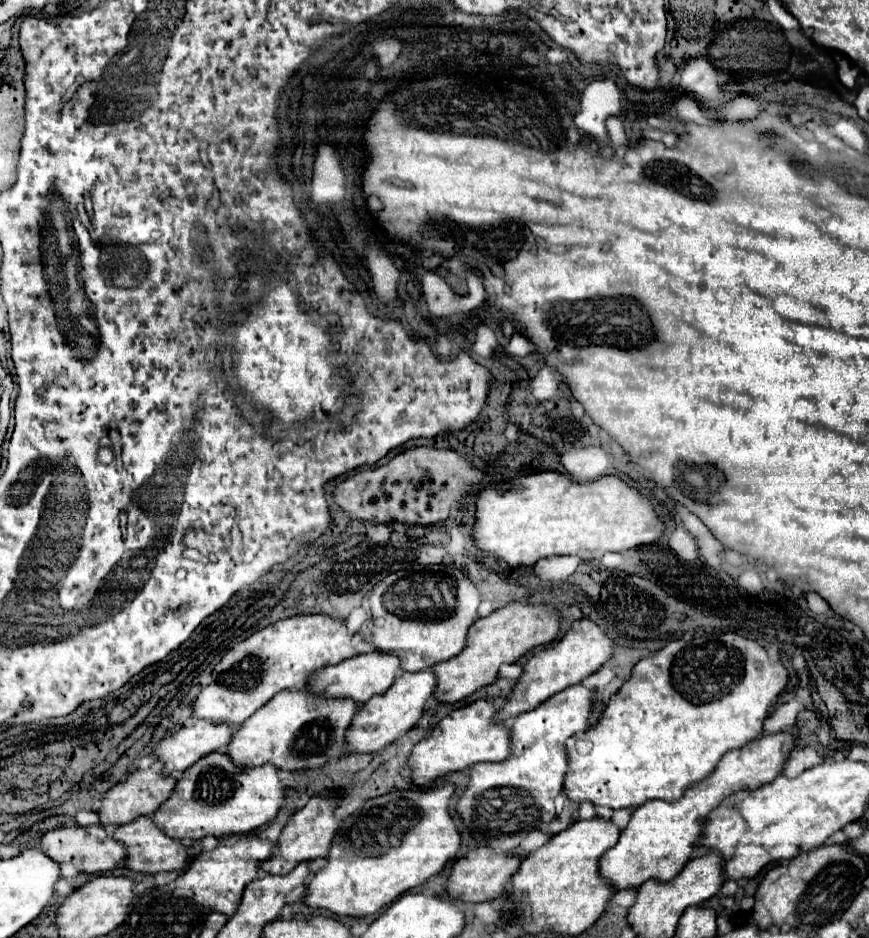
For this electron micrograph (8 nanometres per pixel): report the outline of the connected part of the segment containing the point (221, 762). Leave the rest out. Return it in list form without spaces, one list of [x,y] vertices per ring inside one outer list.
[[[213,752],[177,778],[175,792],[153,812],[151,820],[173,840],[201,840],[209,834],[217,838],[247,834],[277,816],[283,804],[283,790],[277,770],[271,764],[237,768],[225,754]]]

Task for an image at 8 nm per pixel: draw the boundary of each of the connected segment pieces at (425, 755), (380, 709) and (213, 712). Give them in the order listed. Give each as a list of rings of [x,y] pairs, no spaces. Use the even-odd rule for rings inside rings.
[[[485,698],[485,700],[475,700],[473,704],[467,704],[463,708],[453,710],[451,714],[447,714],[441,722],[437,722],[429,734],[413,748],[407,764],[411,768],[411,782],[415,786],[423,786],[433,782],[439,776],[445,776],[449,772],[457,772],[457,770],[467,770],[477,762],[501,762],[509,756],[511,752],[511,732],[509,728],[505,728],[503,724],[493,724],[493,714],[497,712],[493,698]]]
[[[421,670],[413,674],[401,672],[385,694],[371,696],[369,702],[365,702],[353,716],[351,728],[347,730],[345,736],[345,750],[351,754],[375,754],[387,744],[401,738],[421,718],[425,704],[433,696],[433,690],[435,690],[435,674],[431,670]]]
[[[325,614],[279,620],[239,642],[221,658],[221,662],[213,668],[213,682],[205,686],[193,702],[193,716],[239,726],[277,692],[303,690],[311,672],[329,664],[339,664],[355,654],[353,636],[347,632],[343,620]]]

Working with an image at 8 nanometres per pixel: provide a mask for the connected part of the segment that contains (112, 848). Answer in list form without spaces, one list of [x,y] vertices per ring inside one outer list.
[[[95,824],[95,826],[87,826],[87,828],[81,828],[81,826],[63,826],[63,828],[57,828],[57,830],[51,830],[51,832],[45,832],[41,836],[41,846],[43,846],[43,852],[55,860],[55,862],[69,862],[73,864],[79,872],[83,874],[99,874],[99,872],[107,872],[107,870],[113,870],[115,866],[119,866],[123,860],[125,860],[125,848],[123,844],[119,844],[113,836],[109,836],[105,832],[103,826]]]

